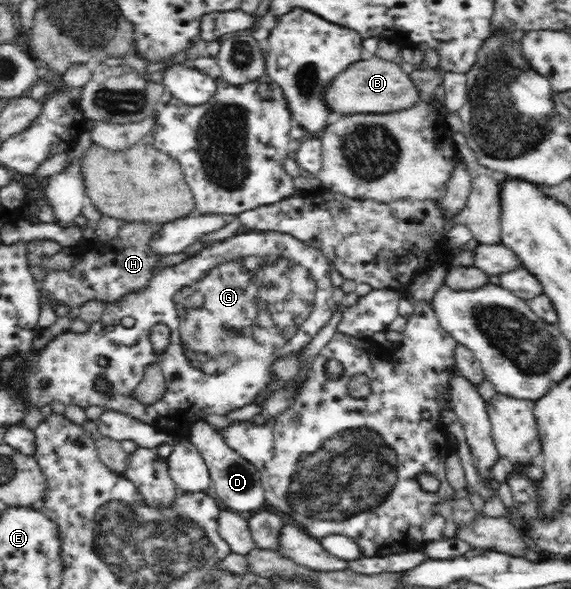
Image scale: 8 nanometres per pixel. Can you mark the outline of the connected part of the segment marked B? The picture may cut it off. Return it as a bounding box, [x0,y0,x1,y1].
[321,54,417,114]

